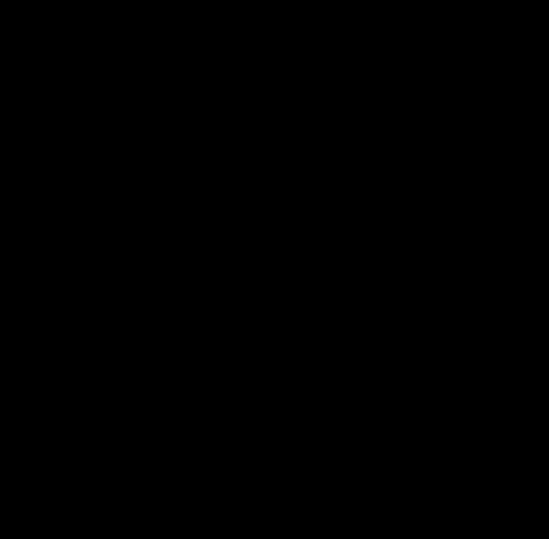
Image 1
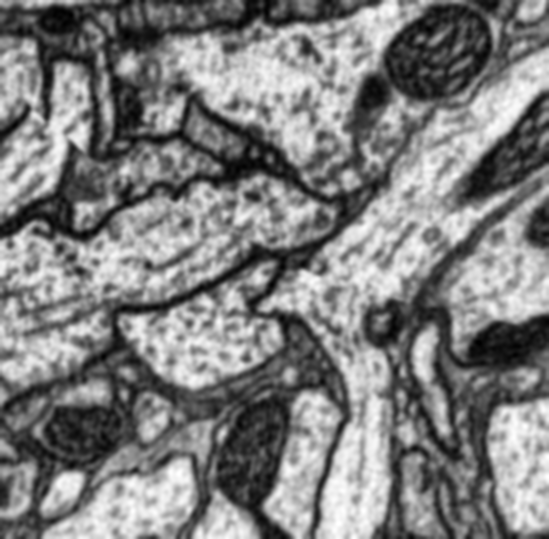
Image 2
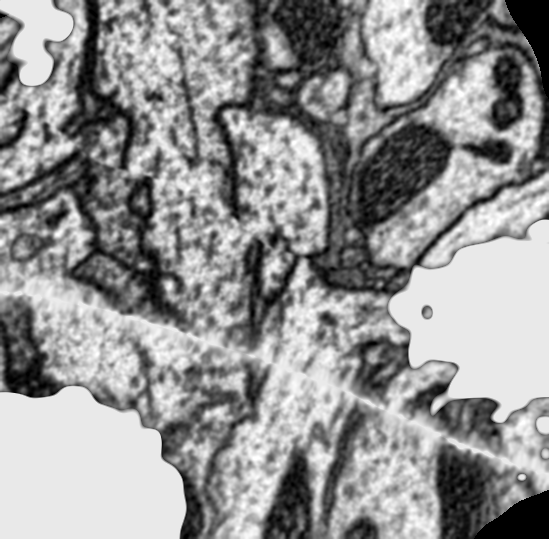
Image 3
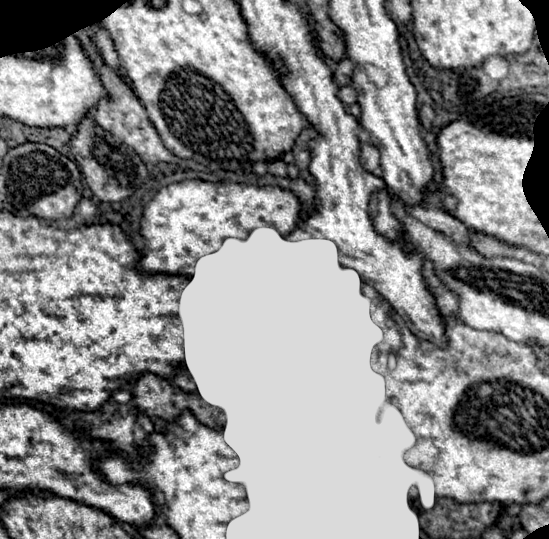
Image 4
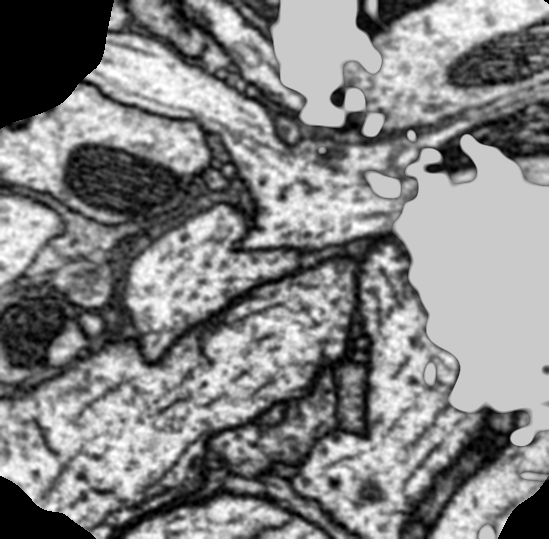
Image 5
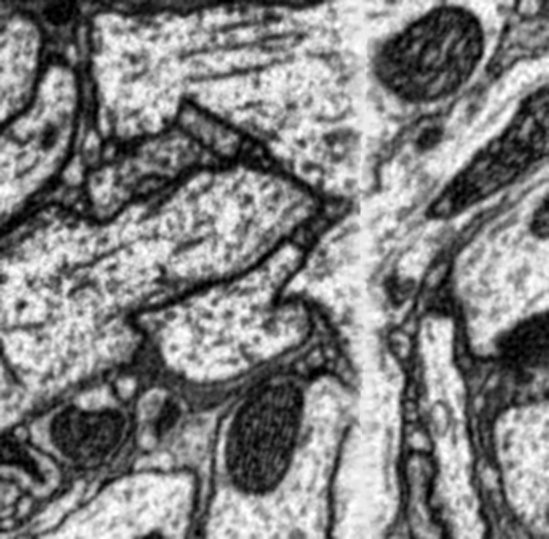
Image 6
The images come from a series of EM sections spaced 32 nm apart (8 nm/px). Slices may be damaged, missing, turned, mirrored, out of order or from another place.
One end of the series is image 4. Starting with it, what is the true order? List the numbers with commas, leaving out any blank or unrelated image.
4, 6, 5, 3, 2

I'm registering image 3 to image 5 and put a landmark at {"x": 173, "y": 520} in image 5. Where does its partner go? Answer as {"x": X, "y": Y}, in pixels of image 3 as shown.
{"x": 75, "y": 52}

